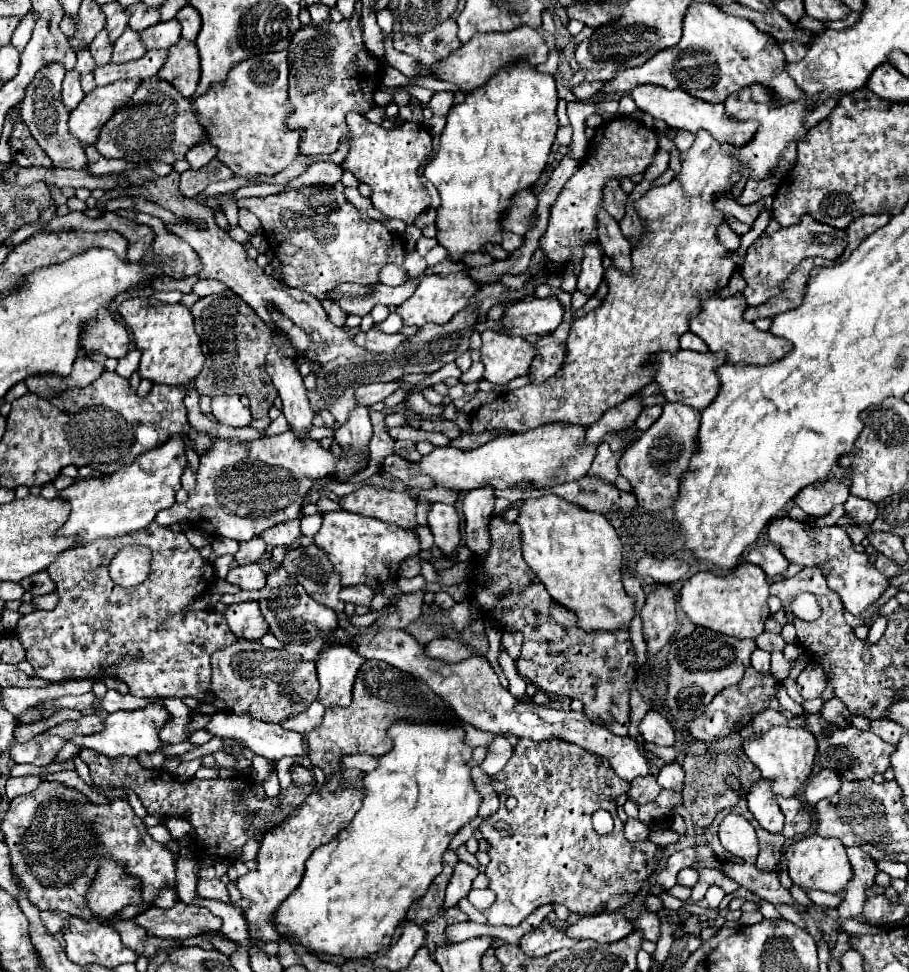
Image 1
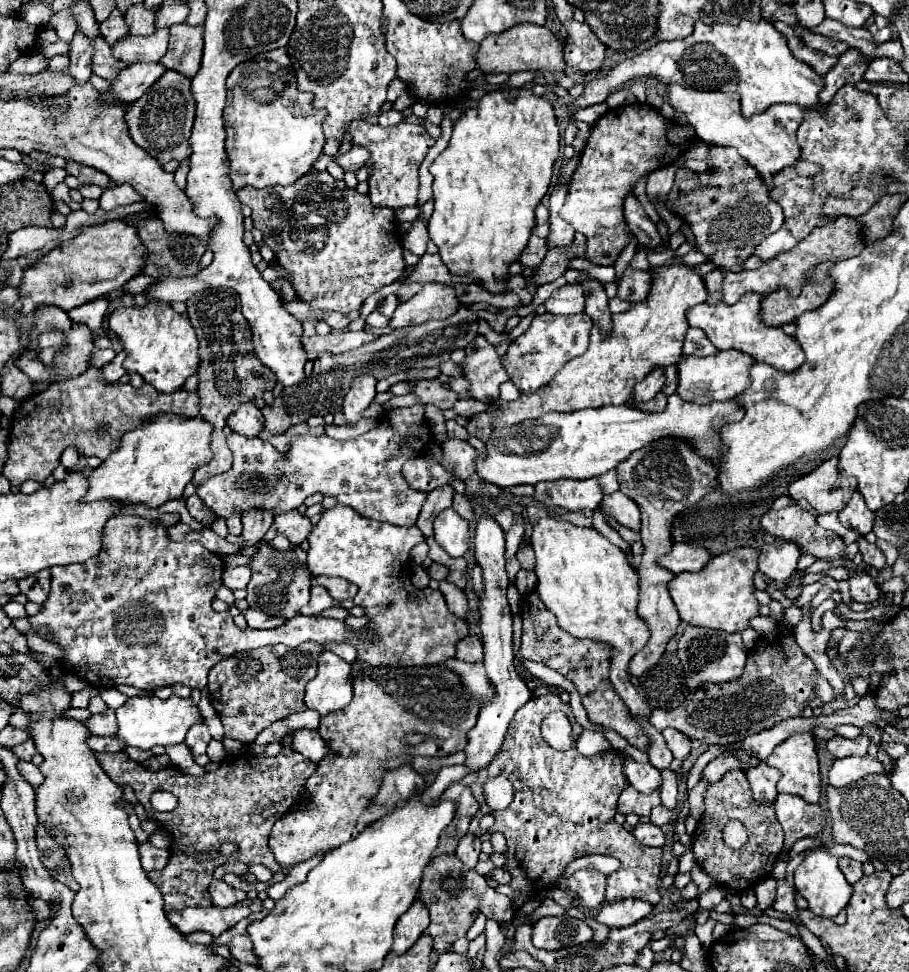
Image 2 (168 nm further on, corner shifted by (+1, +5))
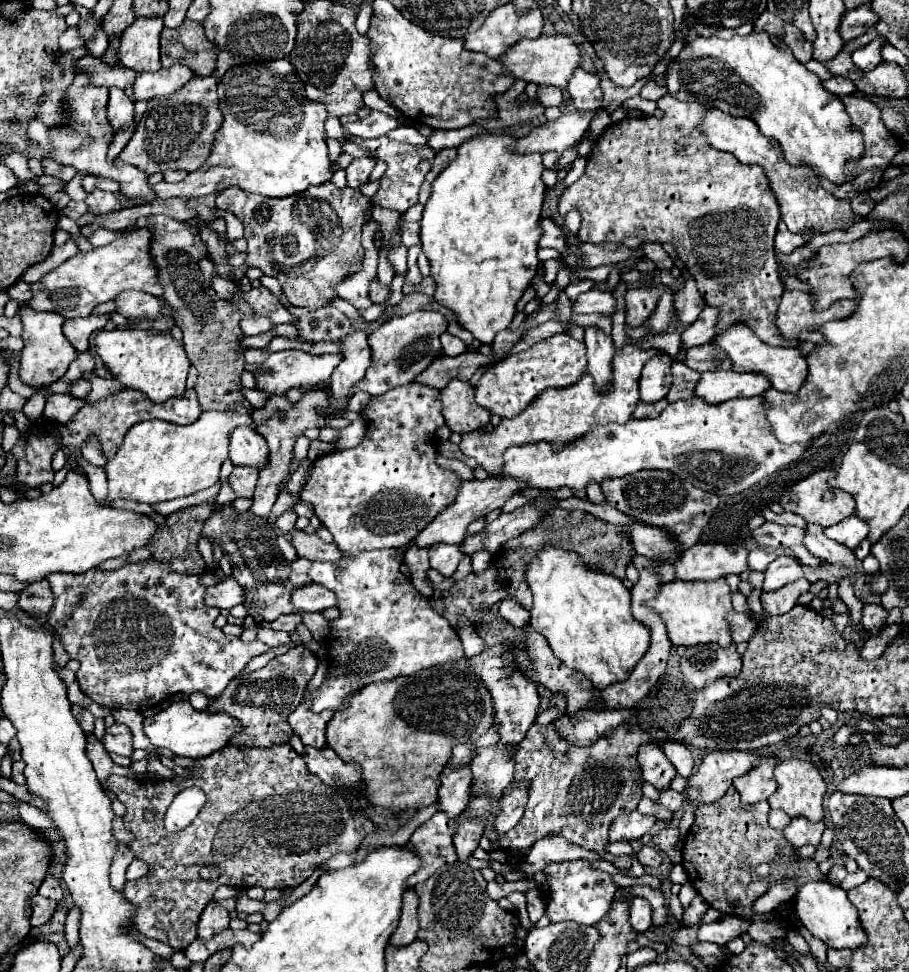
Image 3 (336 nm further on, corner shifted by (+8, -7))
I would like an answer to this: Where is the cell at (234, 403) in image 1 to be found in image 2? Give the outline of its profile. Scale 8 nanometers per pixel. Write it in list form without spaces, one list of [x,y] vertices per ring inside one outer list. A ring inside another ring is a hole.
[[[242,403],[228,415],[226,425],[244,437],[254,437],[264,427],[264,417],[254,403]]]

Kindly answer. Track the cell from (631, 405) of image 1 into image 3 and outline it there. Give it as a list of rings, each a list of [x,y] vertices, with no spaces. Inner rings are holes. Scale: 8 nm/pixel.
[[[657,353],[643,367],[639,385],[641,385],[641,399],[645,403],[657,403],[659,399],[663,399],[669,393],[669,389],[673,385],[671,363],[673,363],[673,359],[667,353]]]

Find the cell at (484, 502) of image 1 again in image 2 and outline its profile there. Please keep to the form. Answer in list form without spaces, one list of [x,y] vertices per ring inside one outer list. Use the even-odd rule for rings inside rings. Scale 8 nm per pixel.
[[[486,511],[476,519],[474,527],[474,559],[476,565],[482,567],[484,573],[484,597],[480,599],[480,631],[482,631],[482,643],[484,643],[484,665],[490,681],[494,681],[494,701],[488,701],[478,715],[478,723],[468,733],[468,745],[466,745],[466,767],[472,771],[478,771],[486,767],[494,753],[502,747],[506,729],[514,717],[514,713],[526,705],[526,701],[532,699],[530,689],[526,683],[518,677],[514,667],[514,651],[512,651],[512,613],[506,601],[506,587],[508,577],[504,571],[504,533],[500,525],[494,521],[492,515]]]

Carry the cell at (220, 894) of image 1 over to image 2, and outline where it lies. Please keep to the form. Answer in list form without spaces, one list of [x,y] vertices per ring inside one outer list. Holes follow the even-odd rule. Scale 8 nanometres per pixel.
[[[214,879],[208,887],[210,891],[210,897],[212,897],[212,903],[218,905],[218,907],[230,907],[230,905],[236,905],[238,901],[246,899],[246,893],[244,891],[238,891],[234,887],[230,887],[228,883],[224,881],[218,881]]]

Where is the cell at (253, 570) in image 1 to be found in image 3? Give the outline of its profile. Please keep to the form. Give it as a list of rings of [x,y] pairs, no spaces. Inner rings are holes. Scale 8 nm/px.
[[[231,577],[231,579],[225,579],[225,581],[213,585],[213,587],[207,587],[203,601],[205,601],[205,605],[209,605],[209,607],[231,609],[231,607],[243,603],[245,597],[243,597],[241,585]]]

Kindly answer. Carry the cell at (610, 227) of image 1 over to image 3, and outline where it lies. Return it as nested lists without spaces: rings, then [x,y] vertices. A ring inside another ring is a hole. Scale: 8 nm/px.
[[[649,285],[641,289],[629,289],[625,295],[627,305],[627,325],[629,327],[641,327],[653,313],[657,299],[663,291],[669,291],[667,285]]]

